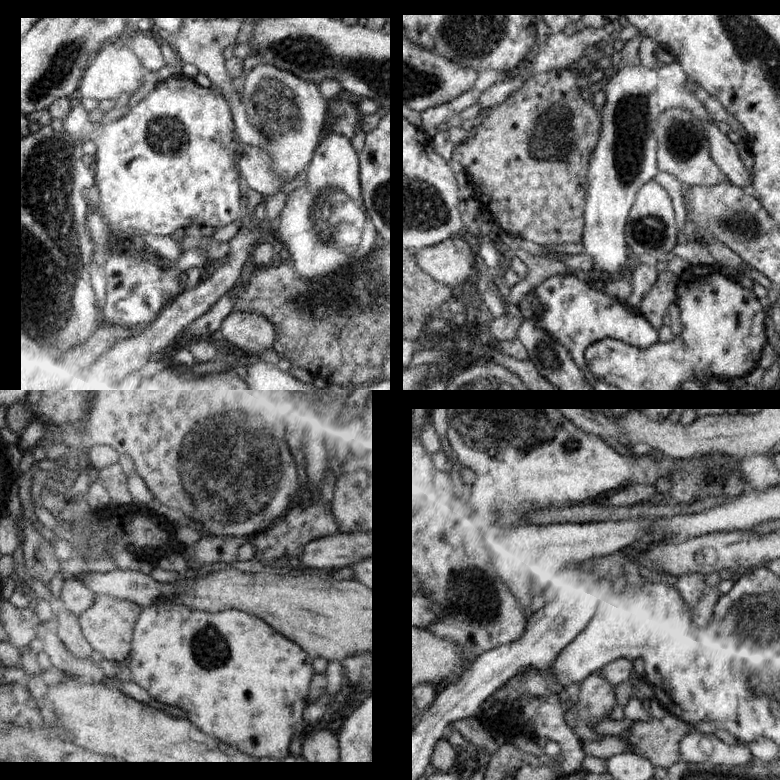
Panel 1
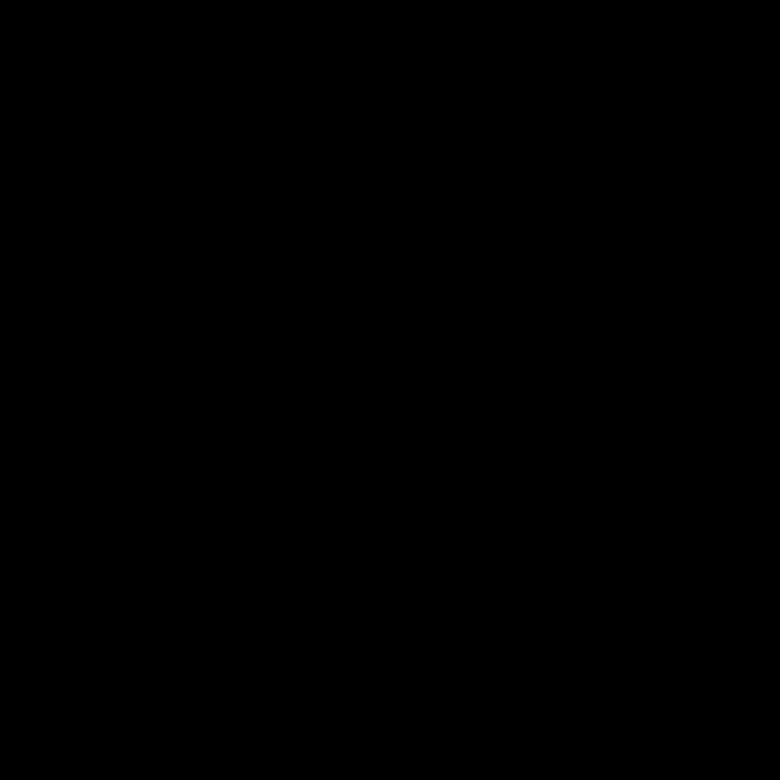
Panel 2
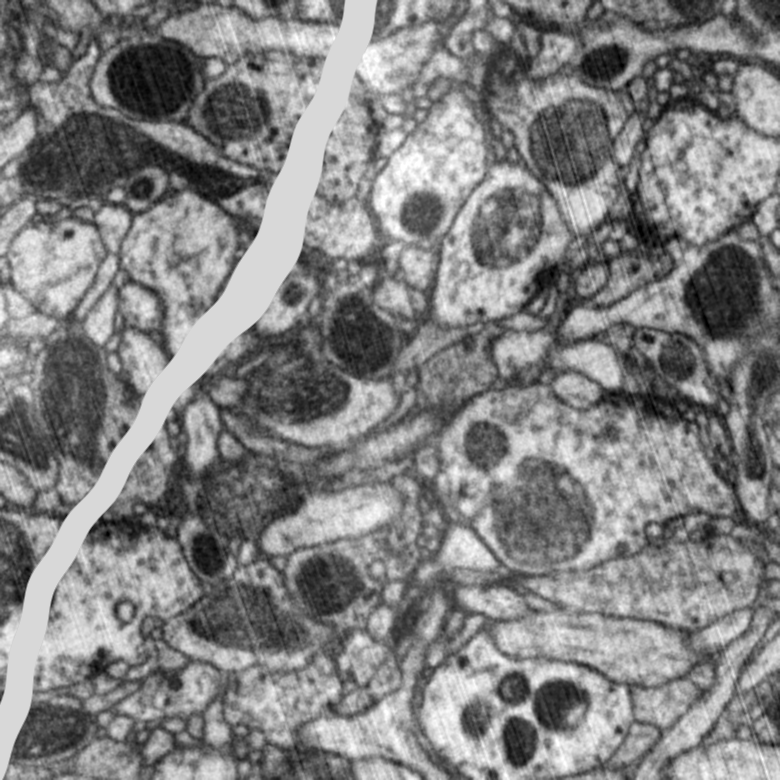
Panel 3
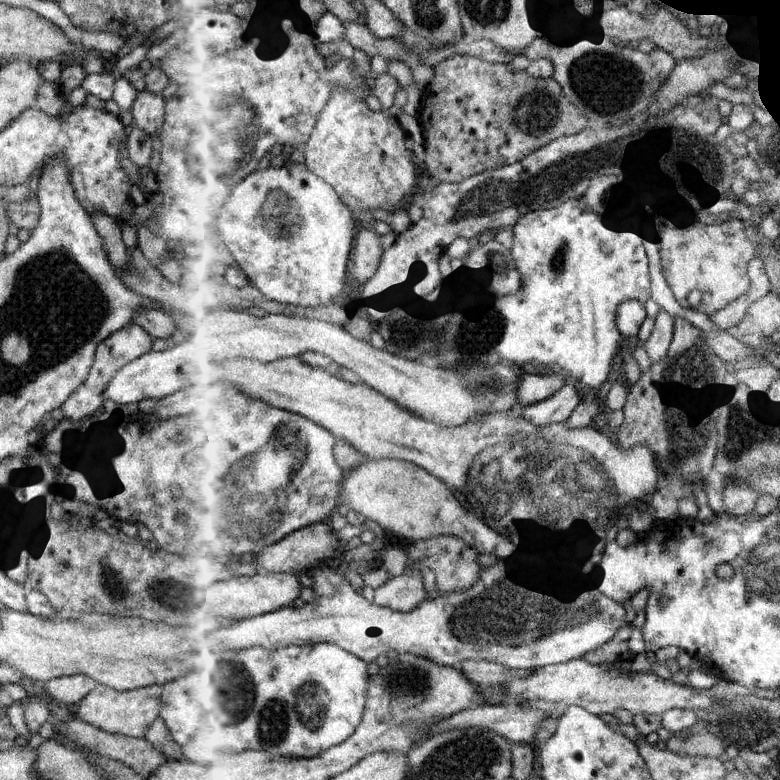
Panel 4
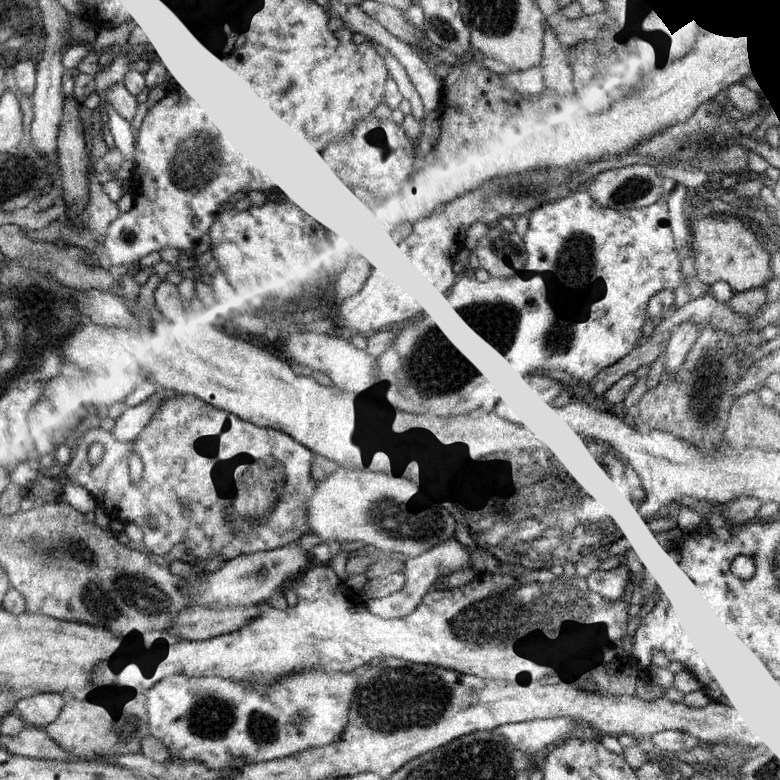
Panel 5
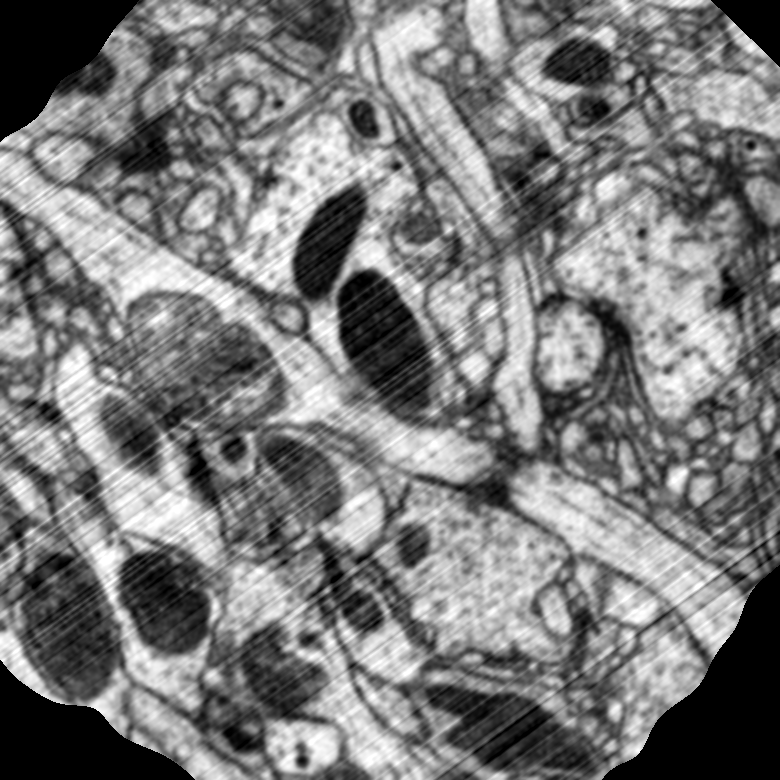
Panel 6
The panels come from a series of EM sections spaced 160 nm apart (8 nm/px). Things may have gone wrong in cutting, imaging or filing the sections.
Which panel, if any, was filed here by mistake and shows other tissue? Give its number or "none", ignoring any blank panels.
none

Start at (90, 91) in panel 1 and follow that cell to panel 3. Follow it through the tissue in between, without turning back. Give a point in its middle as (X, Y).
(764, 102)

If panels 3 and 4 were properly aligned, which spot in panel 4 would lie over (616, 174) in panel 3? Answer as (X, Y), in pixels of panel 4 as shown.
(175, 176)

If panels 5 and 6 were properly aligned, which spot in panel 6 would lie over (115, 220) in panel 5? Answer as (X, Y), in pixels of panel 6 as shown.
(701, 439)

